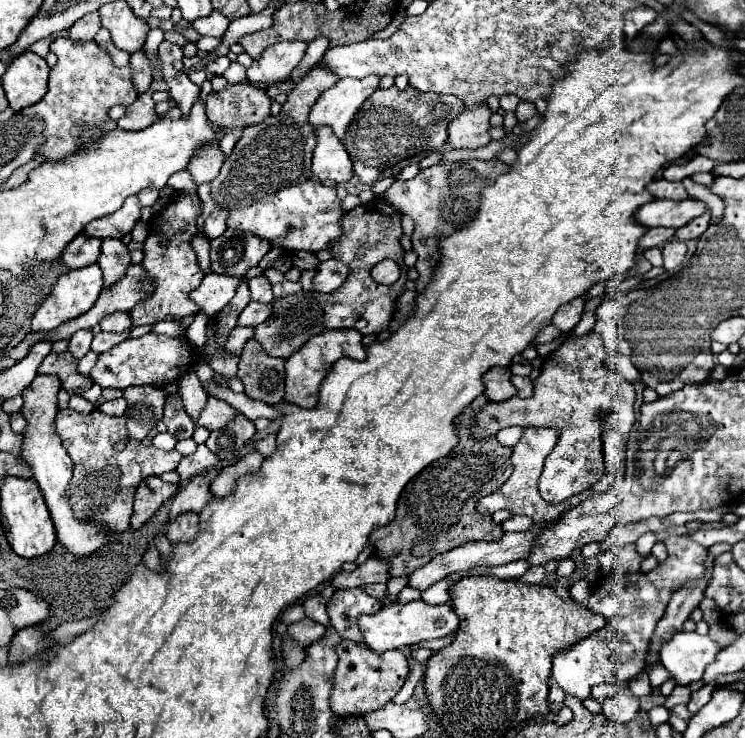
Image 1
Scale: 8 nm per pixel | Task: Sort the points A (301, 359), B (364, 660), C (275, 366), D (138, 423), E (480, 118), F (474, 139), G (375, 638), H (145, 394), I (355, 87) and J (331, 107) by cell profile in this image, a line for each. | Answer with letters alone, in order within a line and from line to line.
A
B
C
D H
E F
G
I J

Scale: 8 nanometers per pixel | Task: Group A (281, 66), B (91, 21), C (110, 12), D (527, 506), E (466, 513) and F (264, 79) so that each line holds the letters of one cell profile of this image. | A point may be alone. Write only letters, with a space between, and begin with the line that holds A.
A F
B
C
D
E

